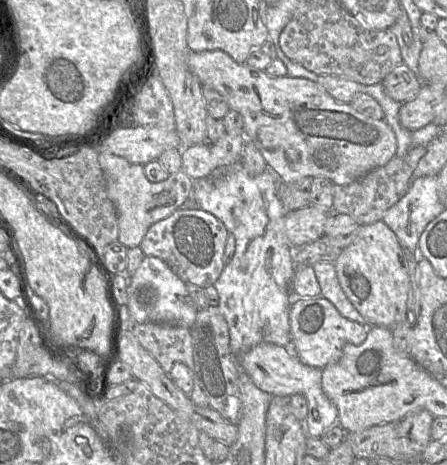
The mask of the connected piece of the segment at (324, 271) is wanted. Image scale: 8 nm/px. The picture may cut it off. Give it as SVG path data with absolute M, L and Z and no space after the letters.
M318 262L312 266L321 288L321 296L329 300L343 317L369 328L379 327L370 325L349 301L340 286L333 262Z

